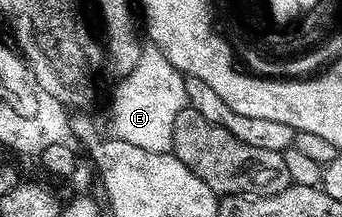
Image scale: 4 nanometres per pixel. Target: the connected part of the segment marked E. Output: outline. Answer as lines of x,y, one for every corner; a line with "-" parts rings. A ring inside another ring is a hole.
147,45
141,57
137,57
137,65
133,65
131,72
119,83
111,99
113,115
110,134
138,148
149,149
150,152
170,152
173,145
173,121
177,121
177,113
188,106
183,72
174,67
169,57
161,54
158,47

